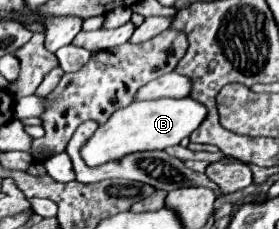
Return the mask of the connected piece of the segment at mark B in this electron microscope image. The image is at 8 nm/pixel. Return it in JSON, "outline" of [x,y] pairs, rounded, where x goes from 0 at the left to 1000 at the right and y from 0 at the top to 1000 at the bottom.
{"outline":[[[681,424],[480,441],[459,467],[409,485],[401,511],[373,546],[358,546],[344,581],[301,624],[287,677],[315,729],[351,729],[387,703],[437,694],[437,677],[595,651],[674,598],[731,528],[731,511],[738,511],[738,476]]]}

